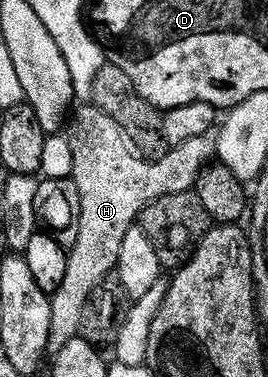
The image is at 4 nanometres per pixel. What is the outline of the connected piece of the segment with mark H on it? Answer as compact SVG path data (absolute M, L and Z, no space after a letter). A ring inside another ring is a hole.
M85 106L80 108L75 115L73 112L69 116L68 126L64 131L68 146L72 149L72 167L69 178L74 180L78 190L78 232L76 241L68 249L64 281L60 281L60 289L56 289L50 295L50 332L46 346L47 352L50 353L58 351L60 345L64 345L64 341L75 338L79 334L78 326L83 326L84 323L80 317L80 309L84 309L84 301L88 301L92 289L100 280L107 278L117 268L120 257L120 241L124 241L124 235L136 223L141 211L150 202L156 201L157 198L162 198L166 194L191 190L195 186L198 174L216 155L216 147L213 142L180 141L180 145L175 147L167 146L164 157L143 159L130 146L120 125L116 125L116 121L112 121L112 117L105 115L99 107Z

